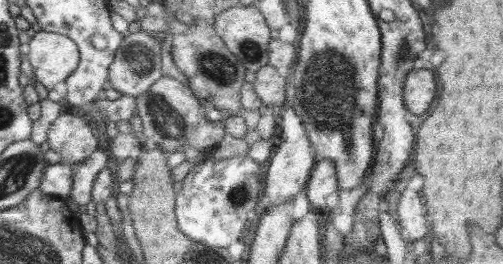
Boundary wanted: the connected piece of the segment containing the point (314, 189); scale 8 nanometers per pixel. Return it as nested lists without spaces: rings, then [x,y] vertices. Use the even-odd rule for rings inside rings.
[[[327,159],[317,160],[311,177],[303,189],[314,210],[324,211],[324,203],[331,193],[339,190],[335,164]]]

